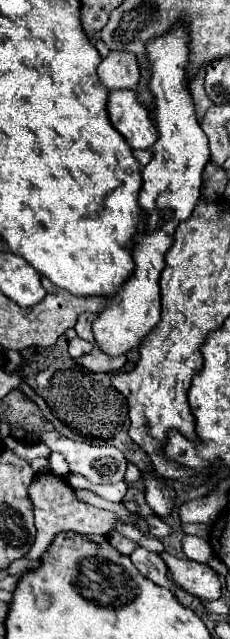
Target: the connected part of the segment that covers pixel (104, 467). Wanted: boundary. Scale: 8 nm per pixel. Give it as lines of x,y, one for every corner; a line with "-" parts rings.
58,431
42,435
42,441
66,457
72,473
82,473
92,483
122,481
126,473
126,457
112,445
92,445
74,441

